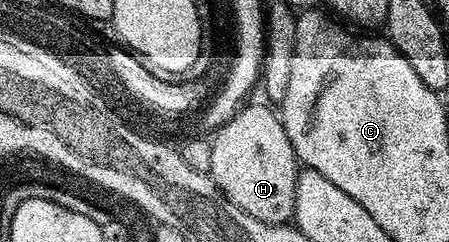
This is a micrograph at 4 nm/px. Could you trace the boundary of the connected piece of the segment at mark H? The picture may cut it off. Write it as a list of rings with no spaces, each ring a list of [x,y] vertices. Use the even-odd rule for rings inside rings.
[[[260,102],[254,103],[253,106],[250,106],[251,104],[242,105],[232,119],[218,127],[211,135],[210,176],[216,182],[216,187],[230,201],[238,204],[238,208],[242,208],[242,212],[250,212],[250,216],[254,216],[266,224],[283,226],[296,213],[294,200],[302,166],[286,136],[279,113],[271,105]]]

